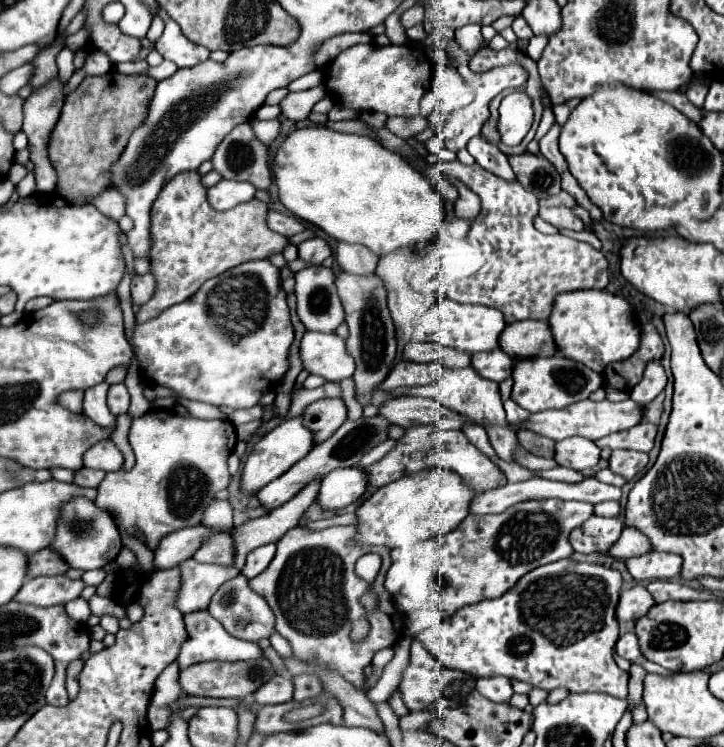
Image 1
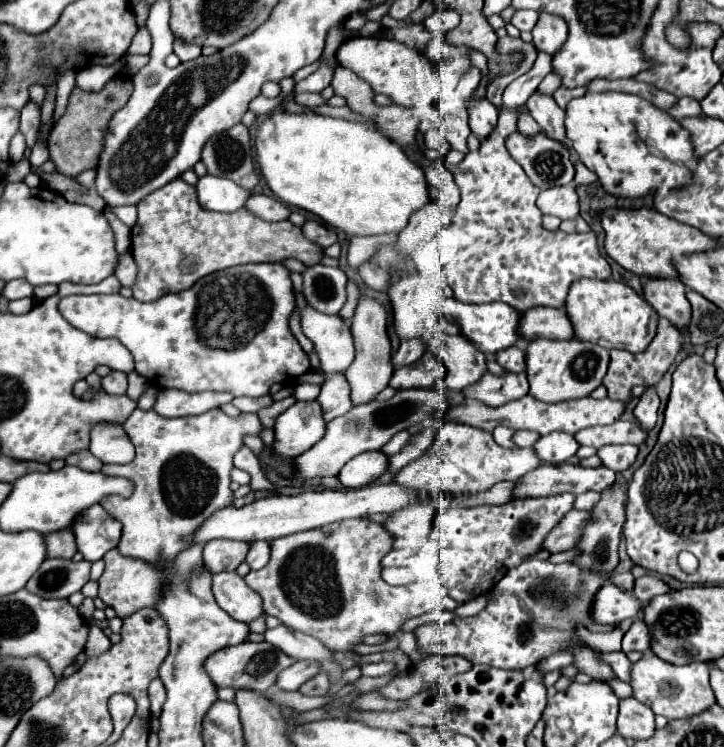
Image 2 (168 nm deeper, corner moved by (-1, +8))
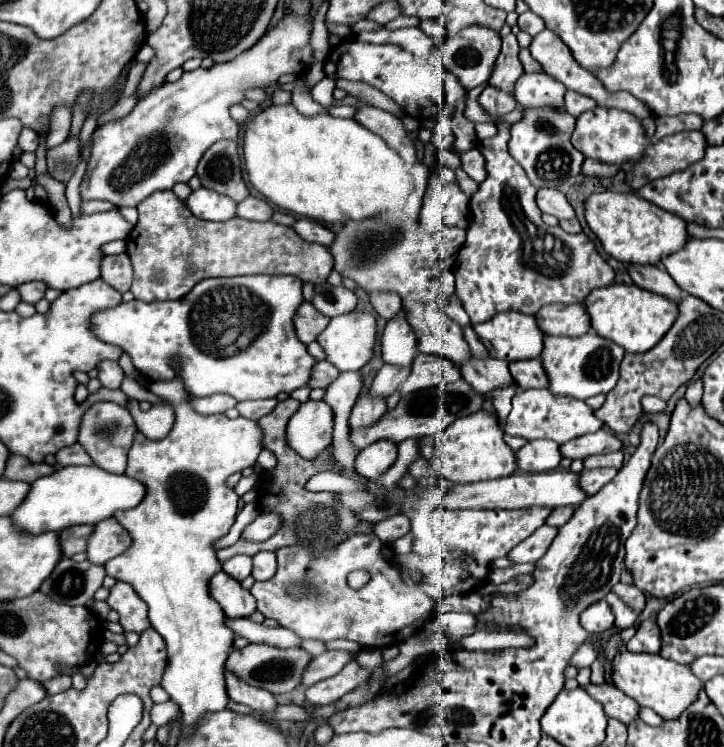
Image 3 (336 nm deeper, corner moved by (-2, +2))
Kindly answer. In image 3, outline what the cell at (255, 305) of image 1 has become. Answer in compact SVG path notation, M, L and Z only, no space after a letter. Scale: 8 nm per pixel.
M235 276L235 278L207 278L207 280L201 280L187 296L179 298L179 300L171 300L171 302L141 302L141 300L131 300L131 302L121 302L119 306L111 308L111 310L101 310L99 314L95 314L95 318L91 320L93 324L93 332L97 338L101 338L103 342L107 344L115 344L119 346L121 350L125 350L131 360L133 360L133 366L145 374L149 380L171 380L177 376L177 372L169 366L171 364L171 358L177 358L179 364L181 364L181 378L187 386L187 390L193 394L193 396L211 396L211 394L217 394L217 392L223 392L223 394L231 394L237 402L241 400L259 400L259 398L275 398L279 392L287 392L291 394L293 390L301 388L301 386L307 386L309 378L311 378L311 368L315 366L315 358L307 352L307 346L297 338L295 334L295 324L293 324L293 316L297 312L297 308L301 306L303 302L303 294L301 294L301 288L303 288L303 282L295 276Z

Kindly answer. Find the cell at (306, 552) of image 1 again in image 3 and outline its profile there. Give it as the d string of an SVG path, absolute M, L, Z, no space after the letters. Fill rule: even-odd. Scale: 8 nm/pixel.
M353 534L347 542L327 548L321 554L315 554L313 546L301 544L281 548L277 550L277 574L267 582L255 582L251 588L257 610L301 638L317 638L323 642L345 638L357 642L361 648L399 644L435 610L435 600L419 586L405 584L401 568L393 562L389 564L381 556L381 548L383 544L375 534ZM361 568L371 572L371 580L361 590L353 590L347 584L347 574ZM299 580L307 580L313 586L313 592L303 600L295 600L287 594L287 586Z

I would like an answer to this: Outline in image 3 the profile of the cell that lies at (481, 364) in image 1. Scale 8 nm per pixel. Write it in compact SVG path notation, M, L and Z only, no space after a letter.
M539 358L535 360L519 360L509 364L511 376L517 382L519 388L529 390L529 388L547 388L547 374L543 370L543 364Z

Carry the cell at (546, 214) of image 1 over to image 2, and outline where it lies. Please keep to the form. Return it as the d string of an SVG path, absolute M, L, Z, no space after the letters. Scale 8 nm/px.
M556 186L540 192L538 196L538 208L542 214L556 216L560 220L570 220L580 216L580 206L578 206L578 194L576 188L570 186Z

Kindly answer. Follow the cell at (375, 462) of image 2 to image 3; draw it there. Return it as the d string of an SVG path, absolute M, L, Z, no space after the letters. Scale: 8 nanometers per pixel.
M377 440L359 452L355 460L355 468L363 478L375 480L395 460L397 460L397 444L391 440Z

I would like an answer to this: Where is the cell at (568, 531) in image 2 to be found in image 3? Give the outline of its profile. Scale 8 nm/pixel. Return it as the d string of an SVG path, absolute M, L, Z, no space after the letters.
M545 524L539 530L535 530L535 534L531 534L529 538L525 538L523 542L519 542L507 554L507 558L511 562L515 562L515 564L521 564L521 562L537 562L537 558L541 558L547 552L547 546L551 546L555 534L557 534L557 528Z

